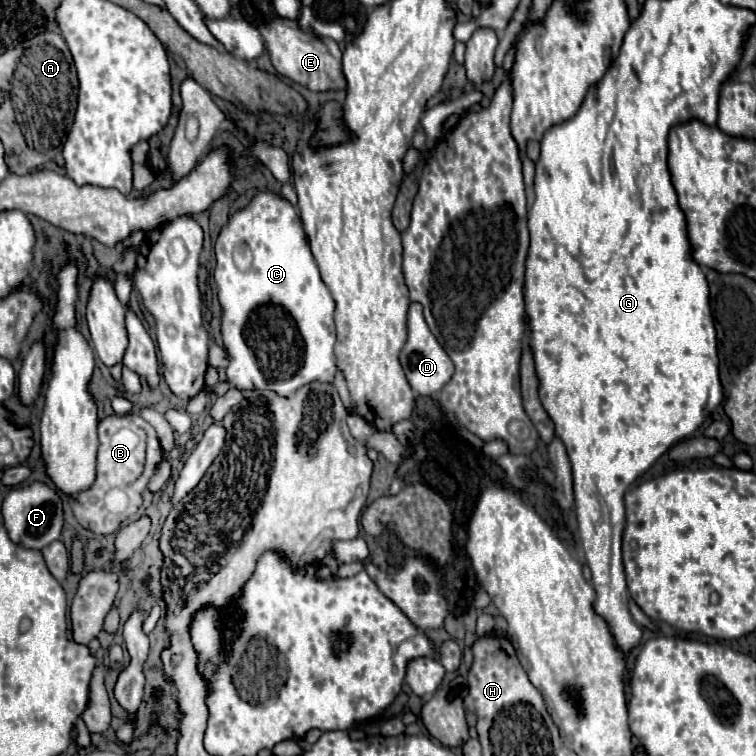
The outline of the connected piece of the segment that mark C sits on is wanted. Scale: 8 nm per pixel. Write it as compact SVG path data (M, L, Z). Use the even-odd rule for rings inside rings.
M261 192L257 194L251 204L239 212L235 212L229 222L221 228L221 234L215 242L215 256L217 256L217 264L215 264L215 284L217 284L217 298L221 304L221 338L227 350L227 382L233 388L239 390L271 390L279 396L293 396L301 386L311 384L311 382L327 382L331 384L335 378L335 356L333 356L333 344L336 342L335 322L333 322L333 310L335 310L335 302L331 292L327 290L327 286L323 284L321 276L319 276L319 268L313 260L313 254L309 250L309 244L305 240L305 232L301 226L301 220L297 216L297 210L293 208L293 204L289 204L287 200L283 200L277 194L271 192Z

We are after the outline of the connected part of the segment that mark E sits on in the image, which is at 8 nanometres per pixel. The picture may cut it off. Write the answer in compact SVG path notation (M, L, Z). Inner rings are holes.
M285 20L267 22L261 26L261 32L267 44L267 52L271 54L271 62L279 74L291 78L293 82L309 90L333 90L333 78L335 78L335 90L343 90L347 86L343 68L339 66L341 50L335 40L325 40L311 32L303 32L299 26ZM331 64L337 64L337 66L333 68Z

